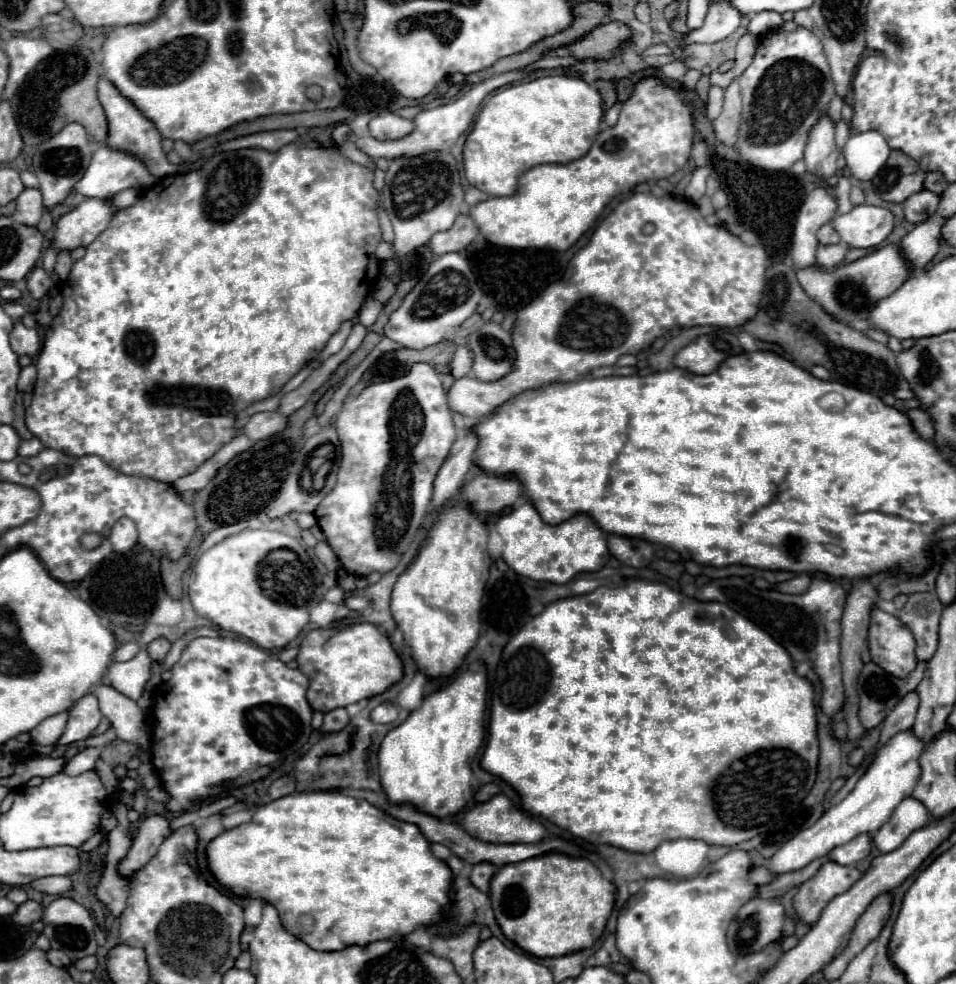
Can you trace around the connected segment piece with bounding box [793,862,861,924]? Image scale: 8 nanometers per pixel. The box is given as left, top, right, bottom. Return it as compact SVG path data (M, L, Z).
M825 862L811 880L803 882L797 888L797 894L793 898L793 908L797 910L801 922L815 924L829 900L847 892L859 878L861 872L855 866Z

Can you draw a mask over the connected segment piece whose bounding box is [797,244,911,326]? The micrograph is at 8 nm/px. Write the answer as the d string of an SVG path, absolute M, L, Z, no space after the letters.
M889 244L883 246L855 262L841 264L835 270L821 270L817 266L809 266L803 270L797 270L797 280L803 286L803 290L831 314L831 318L853 324L857 320L865 320L869 316L869 310L875 308L875 304L887 296L891 296L907 278L911 276L911 268L907 260L901 256L899 248Z

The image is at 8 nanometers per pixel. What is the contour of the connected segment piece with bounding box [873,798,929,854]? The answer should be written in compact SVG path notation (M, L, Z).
M905 798L893 812L887 824L883 824L875 834L873 834L873 846L881 852L893 852L899 848L907 836L919 828L925 828L929 824L929 812L927 808L915 800L915 798Z

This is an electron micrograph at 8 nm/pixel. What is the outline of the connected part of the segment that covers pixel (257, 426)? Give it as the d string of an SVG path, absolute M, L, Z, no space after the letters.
M259 412L249 418L249 422L243 428L243 434L247 434L251 440L263 440L271 438L271 434L279 434L287 426L287 418L279 412Z

